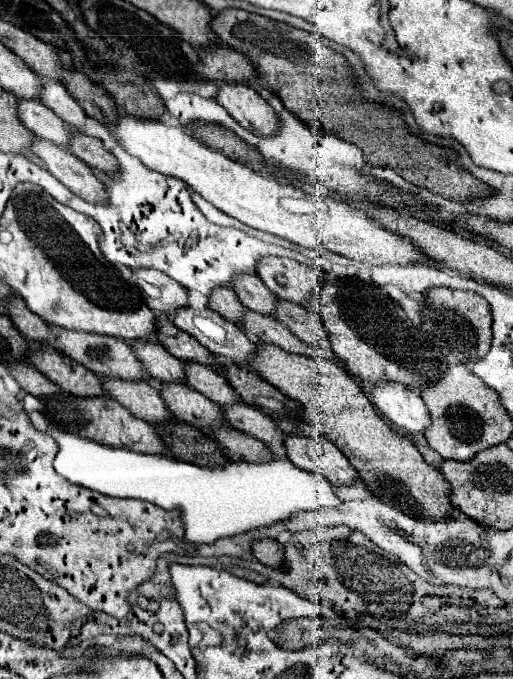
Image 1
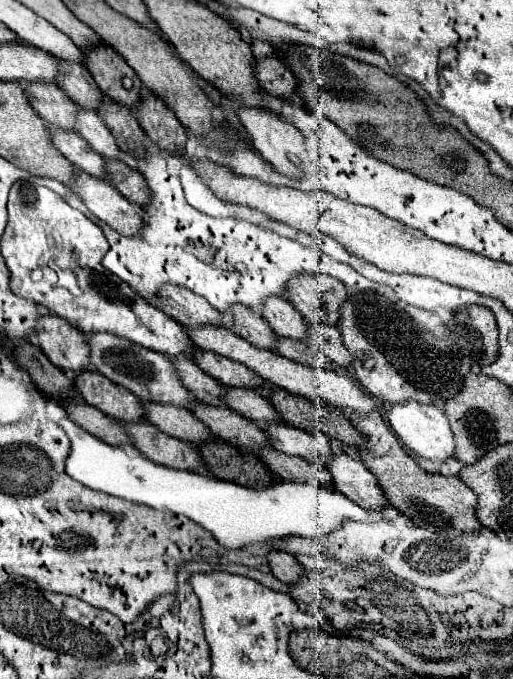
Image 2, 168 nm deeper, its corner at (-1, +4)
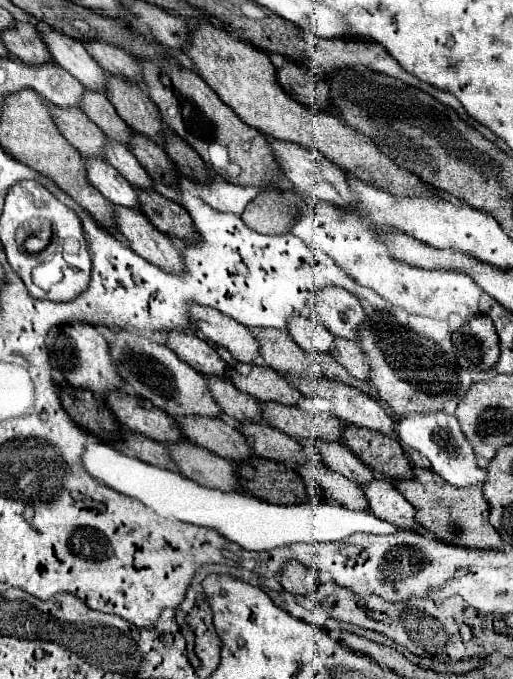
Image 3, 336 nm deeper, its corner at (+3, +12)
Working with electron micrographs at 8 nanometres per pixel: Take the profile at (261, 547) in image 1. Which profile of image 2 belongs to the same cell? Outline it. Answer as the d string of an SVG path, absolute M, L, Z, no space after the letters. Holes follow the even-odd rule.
M271 550L267 554L267 560L269 560L269 566L271 566L271 572L281 582L297 582L297 578L303 572L303 566L297 562L297 558L291 556L291 554L287 554L287 552Z

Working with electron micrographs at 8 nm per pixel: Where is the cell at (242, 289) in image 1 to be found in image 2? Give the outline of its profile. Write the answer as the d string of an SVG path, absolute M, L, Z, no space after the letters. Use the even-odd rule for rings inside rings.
M271 296L265 300L263 310L261 310L263 318L271 324L271 328L279 334L279 336L289 336L295 340L307 340L307 330L305 330L305 320L303 316L291 306L289 300L279 298L279 296Z

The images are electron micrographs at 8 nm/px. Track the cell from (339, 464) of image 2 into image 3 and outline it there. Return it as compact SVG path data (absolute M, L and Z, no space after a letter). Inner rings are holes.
M375 478L373 482L363 486L363 492L369 500L369 510L377 518L387 520L401 530L415 530L415 508L405 500L405 496L395 488L393 482Z

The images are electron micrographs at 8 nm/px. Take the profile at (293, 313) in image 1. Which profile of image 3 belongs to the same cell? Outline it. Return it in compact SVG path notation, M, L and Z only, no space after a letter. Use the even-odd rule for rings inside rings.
M335 338L335 352L331 354L343 368L347 368L357 380L369 382L369 364L365 360L363 350L355 342L347 342L343 338Z

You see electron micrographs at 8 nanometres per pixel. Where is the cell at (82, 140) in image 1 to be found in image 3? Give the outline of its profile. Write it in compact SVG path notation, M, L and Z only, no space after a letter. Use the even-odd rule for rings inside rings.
M137 190L137 194L143 204L143 214L159 232L179 240L191 240L191 242L199 240L191 216L183 206L159 196L153 190Z

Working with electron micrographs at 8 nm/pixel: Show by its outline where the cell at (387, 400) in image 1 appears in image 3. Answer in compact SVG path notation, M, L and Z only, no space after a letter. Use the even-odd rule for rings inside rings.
M431 412L431 414L411 414L399 420L397 426L399 440L407 444L409 448L419 450L429 462L431 470L443 476L445 482L449 482L455 488L471 488L471 486L483 486L487 482L487 470L483 470L477 464L477 456L467 442L465 434L459 428L459 422L455 416L447 412Z

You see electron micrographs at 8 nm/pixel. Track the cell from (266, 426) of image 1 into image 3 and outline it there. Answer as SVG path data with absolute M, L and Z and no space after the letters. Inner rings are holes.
M303 440L303 444L305 446L315 446L321 452L323 462L331 470L347 476L349 480L357 482L359 486L367 484L369 480L375 478L373 472L343 444L327 444L327 442L319 442L319 440Z

